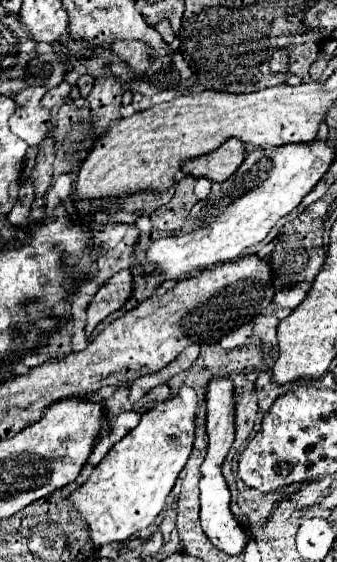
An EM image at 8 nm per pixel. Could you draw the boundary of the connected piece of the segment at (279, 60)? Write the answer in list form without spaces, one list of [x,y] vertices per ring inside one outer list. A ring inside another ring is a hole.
[[[282,48],[278,50],[270,60],[270,72],[272,74],[284,74],[288,72],[288,52]]]

